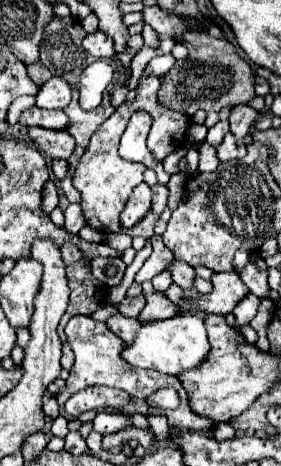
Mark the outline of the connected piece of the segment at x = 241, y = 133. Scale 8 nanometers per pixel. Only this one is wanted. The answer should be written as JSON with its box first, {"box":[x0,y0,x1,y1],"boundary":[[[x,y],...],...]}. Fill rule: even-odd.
{"box":[229,105,259,139],"boundary":[[[235,105],[231,109],[231,117],[229,117],[231,133],[235,133],[237,139],[243,139],[251,131],[253,123],[257,121],[257,117],[259,117],[257,111],[251,109],[249,105]]]}

